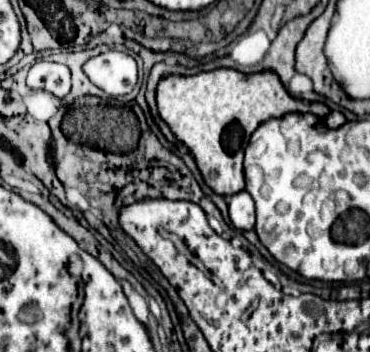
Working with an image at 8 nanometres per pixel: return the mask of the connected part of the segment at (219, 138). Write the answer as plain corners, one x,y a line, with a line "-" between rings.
215,68
193,76
179,76
179,74
163,76
157,84
157,108
159,116
169,124
173,134
191,150
207,186
221,196
231,196
245,188
243,150
255,128
269,118
281,118
289,112
311,112
311,102
293,98
279,82
279,76
271,74
271,70
243,74
231,68

